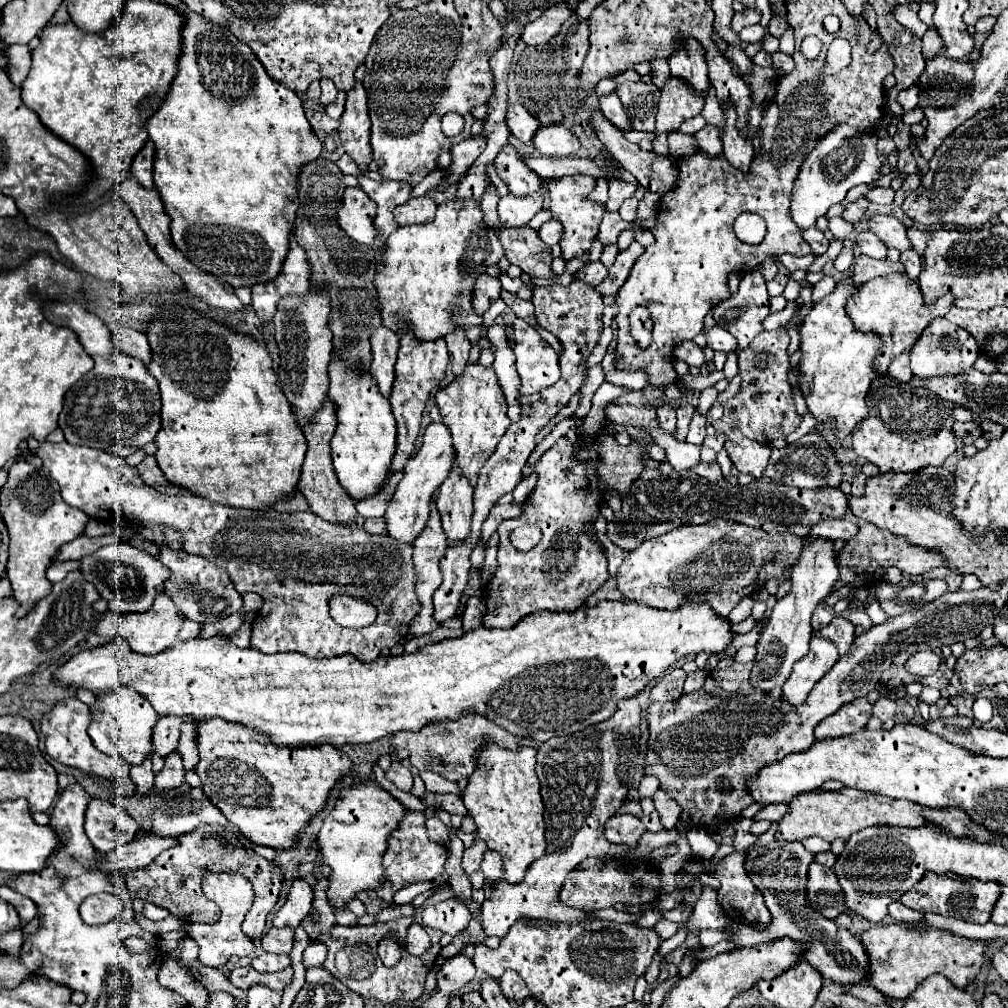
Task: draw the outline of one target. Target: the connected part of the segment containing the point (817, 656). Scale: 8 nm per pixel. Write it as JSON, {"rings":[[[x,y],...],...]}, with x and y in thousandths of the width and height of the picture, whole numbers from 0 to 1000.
{"rings":[[[807,632],[801,652],[789,658],[785,672],[777,680],[777,693],[787,701],[797,699],[809,678],[830,658],[830,654],[832,648],[824,636]]]}

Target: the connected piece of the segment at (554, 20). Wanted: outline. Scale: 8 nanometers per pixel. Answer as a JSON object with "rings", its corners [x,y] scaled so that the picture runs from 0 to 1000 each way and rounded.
{"rings":[[[551,3],[547,7],[543,7],[539,11],[539,15],[535,19],[531,19],[529,23],[525,23],[517,35],[517,39],[523,45],[539,45],[543,43],[547,37],[551,37],[555,33],[555,27],[566,17],[568,9],[563,3]]]}

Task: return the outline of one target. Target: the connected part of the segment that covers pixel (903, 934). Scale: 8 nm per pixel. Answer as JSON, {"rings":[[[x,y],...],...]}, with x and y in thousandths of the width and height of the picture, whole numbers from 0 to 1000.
{"rings":[[[900,916],[870,918],[854,926],[854,934],[862,947],[862,975],[878,985],[882,991],[900,991],[908,977],[916,975],[922,967],[934,965],[951,981],[965,975],[975,959],[979,934],[959,932],[939,922],[906,920]]]}

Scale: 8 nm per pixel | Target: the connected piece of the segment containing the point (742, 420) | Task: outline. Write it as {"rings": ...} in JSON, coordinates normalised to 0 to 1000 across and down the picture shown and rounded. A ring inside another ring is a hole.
{"rings":[[[769,326],[755,328],[747,336],[745,344],[735,346],[733,350],[733,372],[737,376],[735,386],[729,394],[719,398],[717,414],[705,420],[713,430],[731,424],[743,436],[763,441],[767,436],[777,436],[795,422],[797,414],[789,406],[789,396],[783,382],[781,344],[783,344],[781,328]]]}

